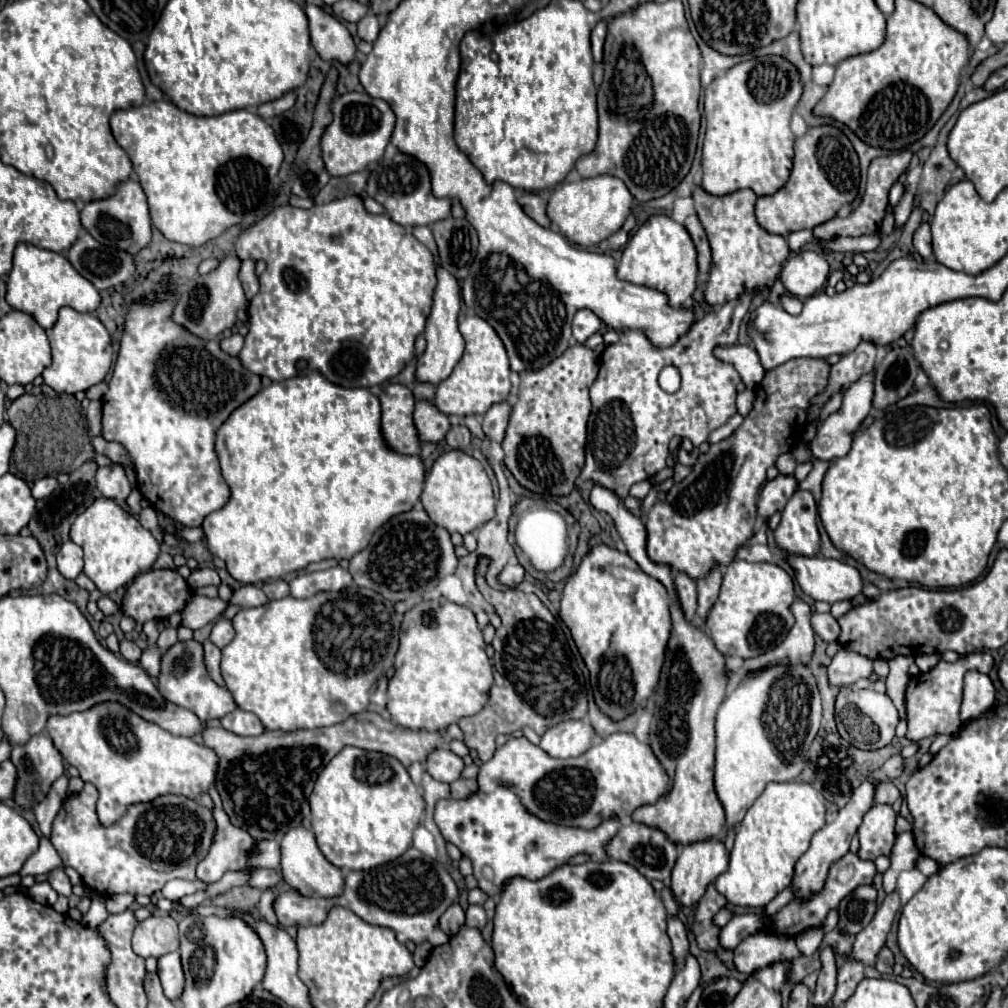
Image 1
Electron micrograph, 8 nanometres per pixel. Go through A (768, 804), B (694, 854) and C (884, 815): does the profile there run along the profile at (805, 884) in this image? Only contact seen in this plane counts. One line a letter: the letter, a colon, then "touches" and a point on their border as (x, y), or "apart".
A: touches (805, 851)
B: apart
C: touches (863, 817)

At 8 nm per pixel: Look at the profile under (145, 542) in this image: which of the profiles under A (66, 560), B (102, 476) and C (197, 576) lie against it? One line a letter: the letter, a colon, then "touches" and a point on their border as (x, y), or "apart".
A: touches (82, 551)
B: touches (111, 498)
C: apart

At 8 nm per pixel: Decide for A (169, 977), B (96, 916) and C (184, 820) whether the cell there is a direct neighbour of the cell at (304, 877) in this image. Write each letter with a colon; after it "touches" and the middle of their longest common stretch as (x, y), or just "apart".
A: apart
B: apart
C: apart

